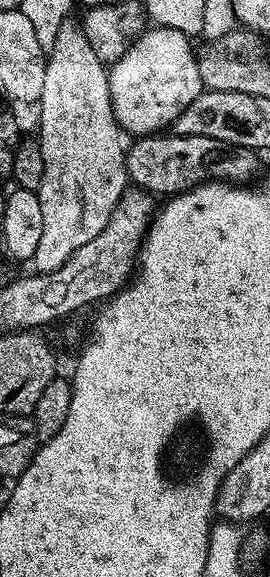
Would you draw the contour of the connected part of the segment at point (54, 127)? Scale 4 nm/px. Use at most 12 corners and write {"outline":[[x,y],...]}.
{"outline":[[68,20],[46,51],[41,274],[128,189],[108,69]]}

